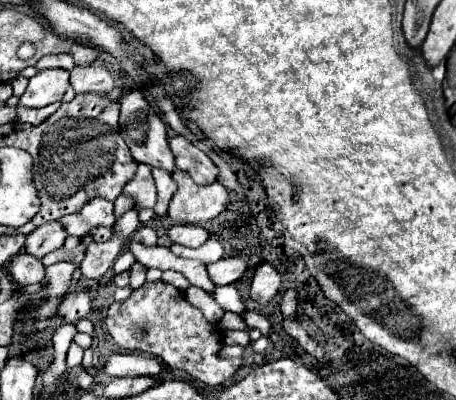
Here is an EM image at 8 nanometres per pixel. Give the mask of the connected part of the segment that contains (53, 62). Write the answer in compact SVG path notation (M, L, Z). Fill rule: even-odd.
M48 54L42 56L36 64L36 70L46 70L46 68L64 68L64 70L72 70L76 64L72 60L70 54Z

